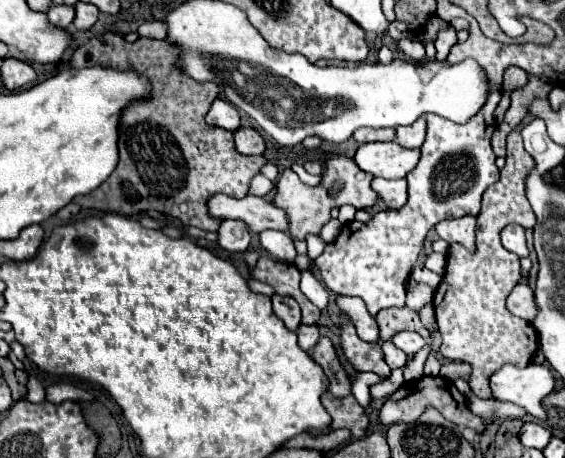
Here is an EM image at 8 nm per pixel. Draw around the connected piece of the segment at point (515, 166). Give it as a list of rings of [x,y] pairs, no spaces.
[[[519,131],[507,137],[507,157],[501,169],[501,179],[483,193],[481,213],[477,217],[477,251],[469,253],[461,245],[451,245],[447,253],[447,273],[439,283],[433,307],[443,345],[439,353],[449,361],[463,361],[473,367],[469,387],[479,399],[493,399],[489,377],[505,363],[529,363],[539,341],[531,323],[511,315],[505,307],[505,299],[521,279],[519,257],[509,253],[499,239],[499,233],[509,223],[523,227],[535,225],[535,213],[525,197],[525,177],[533,169],[533,159],[523,149]]]

